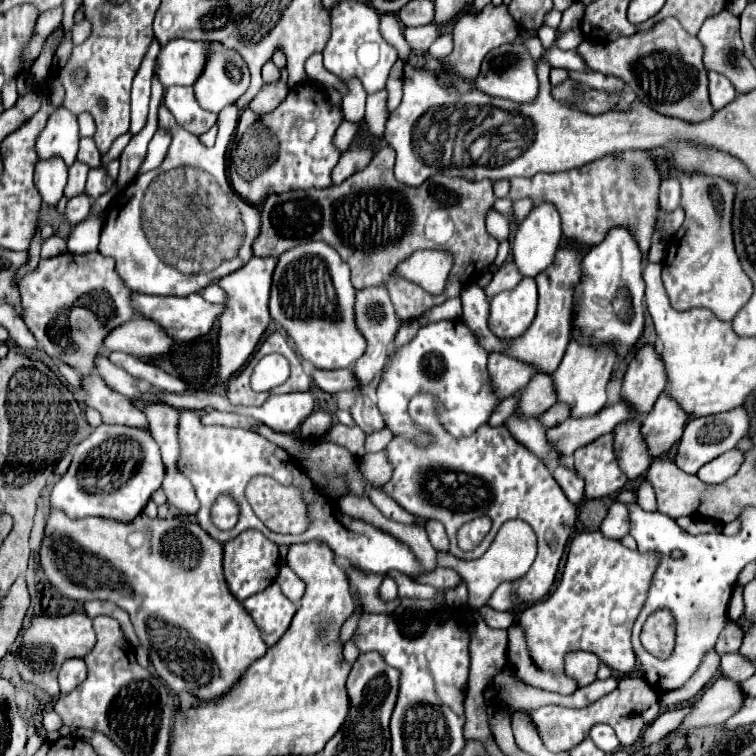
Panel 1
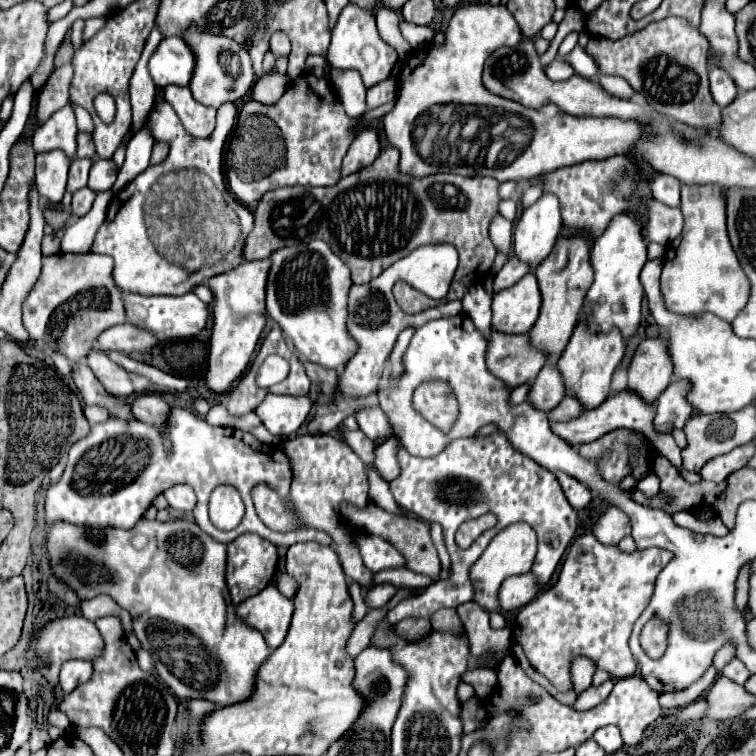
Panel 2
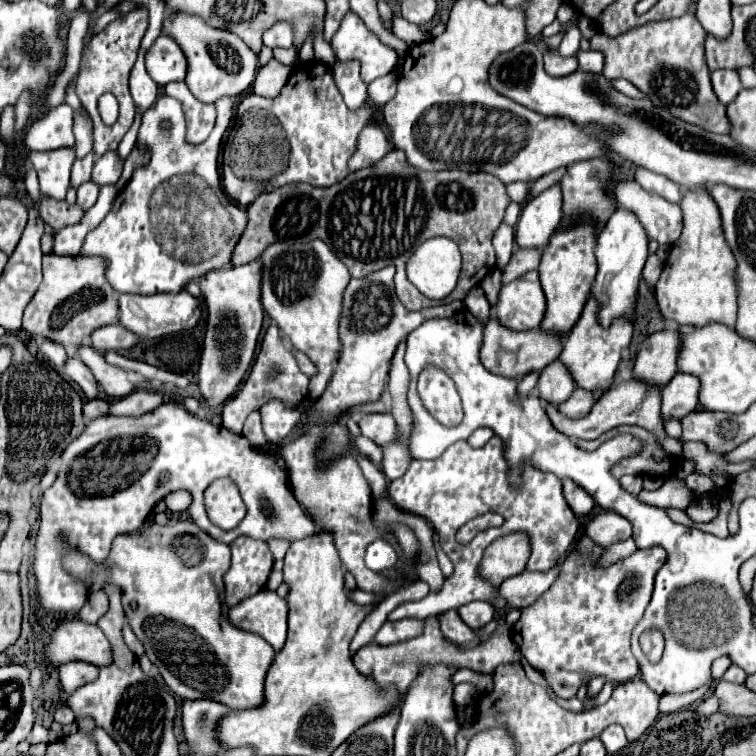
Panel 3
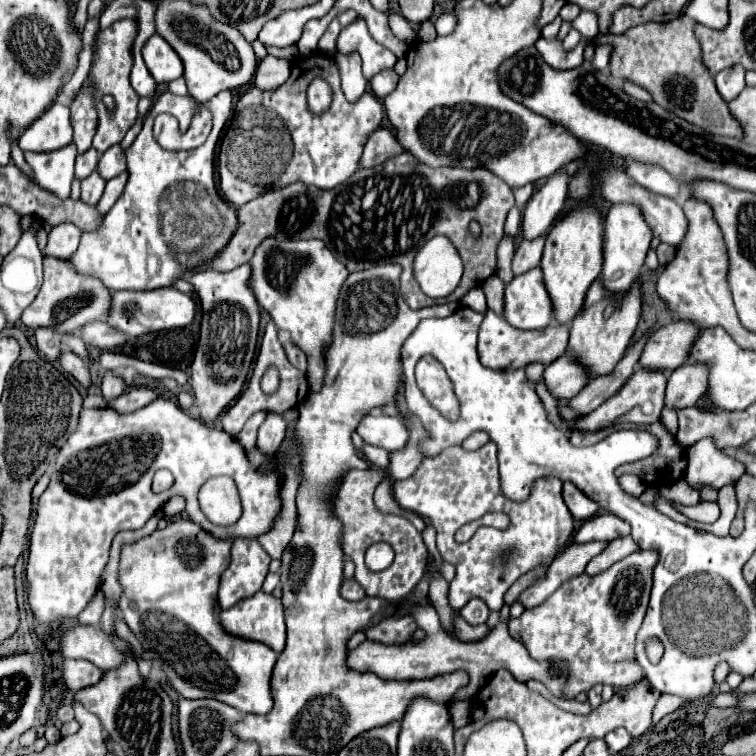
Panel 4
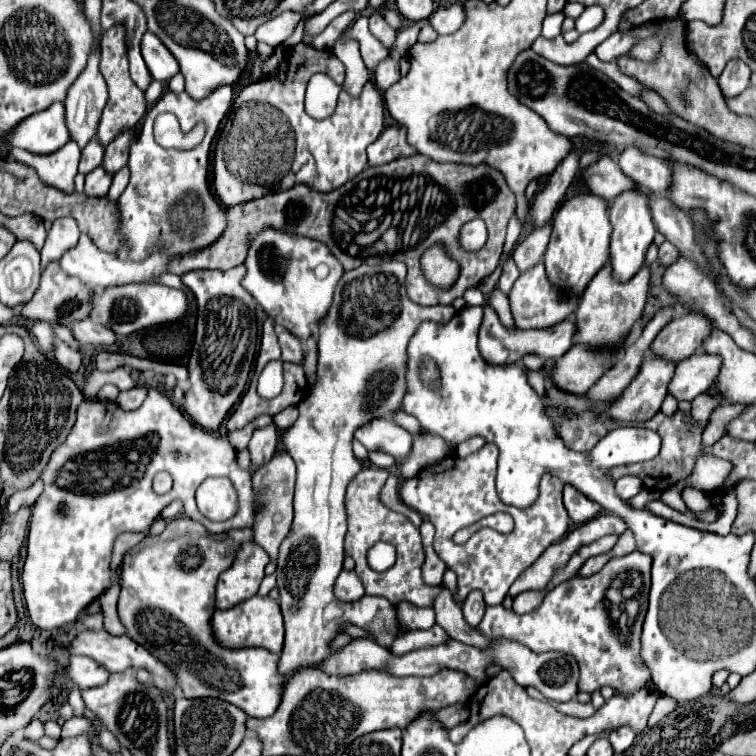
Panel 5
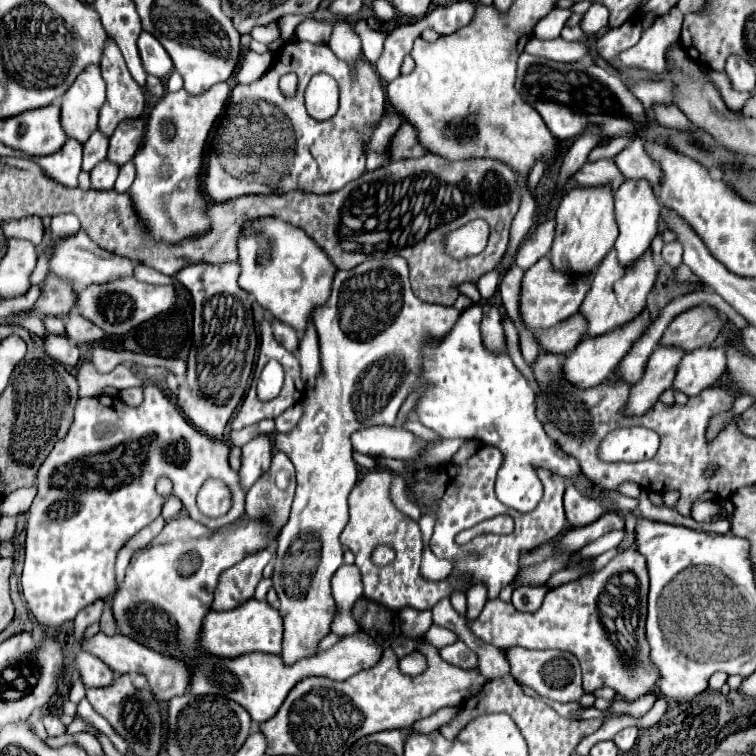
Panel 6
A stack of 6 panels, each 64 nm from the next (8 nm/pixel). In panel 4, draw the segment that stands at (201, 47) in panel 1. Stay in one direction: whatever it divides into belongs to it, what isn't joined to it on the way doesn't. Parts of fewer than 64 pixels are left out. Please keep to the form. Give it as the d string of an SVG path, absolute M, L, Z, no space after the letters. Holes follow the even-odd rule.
M154 34L146 42L146 46L142 50L142 56L144 56L146 68L150 70L152 78L158 84L168 84L168 82L180 78L182 72L184 72L182 60L176 54L176 50L172 50L172 46L158 34Z

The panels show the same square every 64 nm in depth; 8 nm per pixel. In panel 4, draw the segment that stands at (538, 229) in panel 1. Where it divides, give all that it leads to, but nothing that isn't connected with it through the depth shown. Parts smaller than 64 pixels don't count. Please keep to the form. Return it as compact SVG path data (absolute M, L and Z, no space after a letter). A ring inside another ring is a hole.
M558 170L528 200L522 214L522 226L520 226L520 236L524 240L536 240L540 236L546 236L548 230L554 226L554 222L560 218L564 200L568 196L568 180L570 176Z

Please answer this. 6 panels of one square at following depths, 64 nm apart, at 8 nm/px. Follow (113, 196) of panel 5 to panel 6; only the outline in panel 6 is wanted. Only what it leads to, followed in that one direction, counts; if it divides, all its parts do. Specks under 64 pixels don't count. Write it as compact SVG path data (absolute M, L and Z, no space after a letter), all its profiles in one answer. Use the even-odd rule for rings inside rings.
M128 162L128 164L124 164L122 168L120 168L120 174L118 174L118 180L116 180L116 184L114 184L114 190L116 192L126 192L128 188L130 188L130 184L132 184L132 180L134 180L134 164L132 162Z

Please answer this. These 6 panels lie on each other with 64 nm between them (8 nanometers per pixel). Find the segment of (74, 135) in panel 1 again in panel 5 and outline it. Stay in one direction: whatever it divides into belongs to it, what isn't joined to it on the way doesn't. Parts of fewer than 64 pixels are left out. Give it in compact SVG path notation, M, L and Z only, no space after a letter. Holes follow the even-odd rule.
M54 102L44 112L26 118L12 134L10 144L34 154L52 154L70 140L64 120L64 104Z

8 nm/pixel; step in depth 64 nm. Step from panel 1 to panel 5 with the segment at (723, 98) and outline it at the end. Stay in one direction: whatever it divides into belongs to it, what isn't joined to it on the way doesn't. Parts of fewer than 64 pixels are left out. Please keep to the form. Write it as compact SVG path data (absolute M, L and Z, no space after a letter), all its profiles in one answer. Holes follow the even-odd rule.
M730 60L724 72L718 76L718 84L724 98L738 96L750 84L750 68L742 60Z

